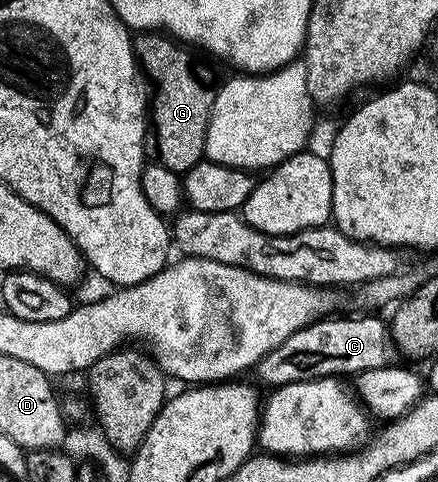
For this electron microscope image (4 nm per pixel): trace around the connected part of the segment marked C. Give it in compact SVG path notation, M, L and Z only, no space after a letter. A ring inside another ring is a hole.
M326 315L321 320L304 326L260 358L252 368L253 375L258 376L257 384L277 387L288 383L315 381L321 377L346 379L369 369L395 364L396 346L390 337L390 326L383 318L381 321L378 317L334 316Z

